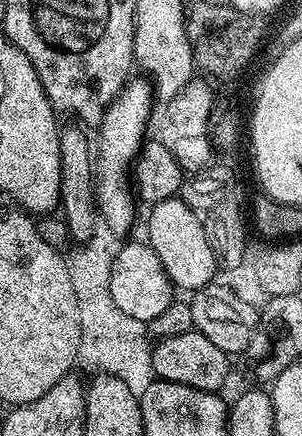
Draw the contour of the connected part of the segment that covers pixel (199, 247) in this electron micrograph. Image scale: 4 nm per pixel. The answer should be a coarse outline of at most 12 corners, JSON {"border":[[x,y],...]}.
{"border":[[181,197],[152,203],[147,241],[174,287],[219,267],[202,215]]}

